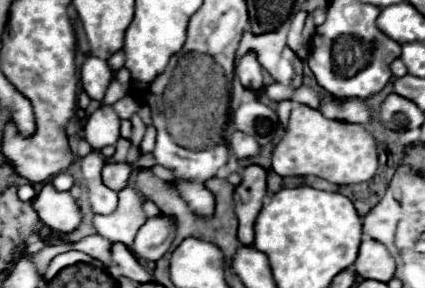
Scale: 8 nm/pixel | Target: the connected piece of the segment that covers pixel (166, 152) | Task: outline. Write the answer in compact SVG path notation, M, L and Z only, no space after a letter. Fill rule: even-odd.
M153 117L153 125L157 127L157 143L155 143L155 149L153 149L153 155L155 155L157 163L169 167L179 177L179 181L175 181L175 187L179 187L179 193L183 195L183 199L187 199L189 207L197 215L211 215L211 211L215 207L215 199L211 195L211 191L205 187L205 181L211 179L211 177L215 177L217 169L227 163L227 157L229 157L227 145L225 143L223 145L215 145L209 151L189 151L189 149L179 147L169 137L169 133L165 129L165 119L163 117Z

